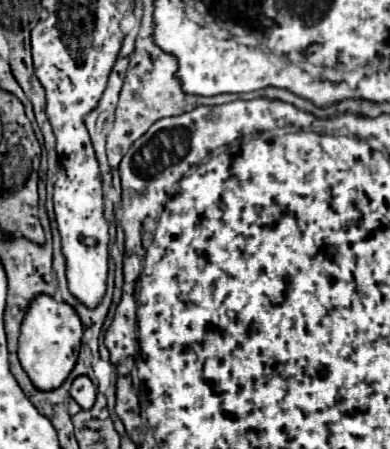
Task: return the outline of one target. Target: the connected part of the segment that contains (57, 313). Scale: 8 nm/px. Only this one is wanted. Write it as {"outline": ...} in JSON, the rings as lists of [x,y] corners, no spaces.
{"outline":[[[38,295],[30,303],[18,339],[18,359],[38,391],[54,391],[66,381],[78,361],[80,339],[82,323],[70,305],[58,303],[48,295]]]}

